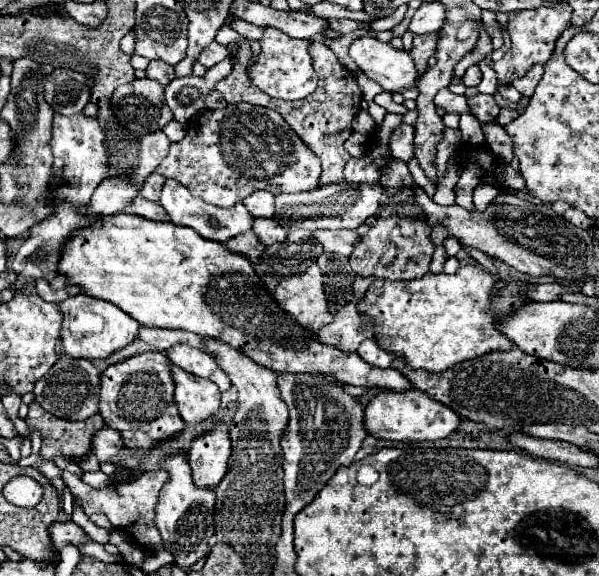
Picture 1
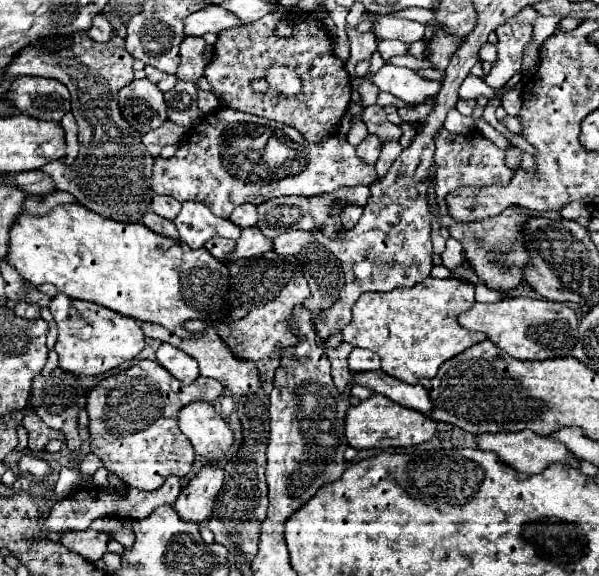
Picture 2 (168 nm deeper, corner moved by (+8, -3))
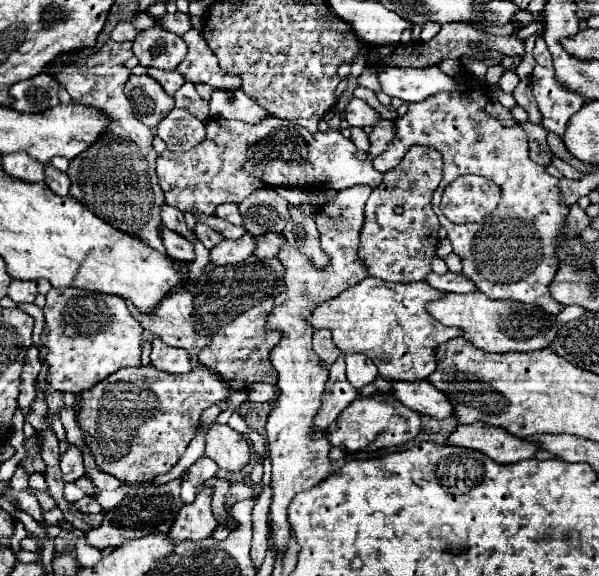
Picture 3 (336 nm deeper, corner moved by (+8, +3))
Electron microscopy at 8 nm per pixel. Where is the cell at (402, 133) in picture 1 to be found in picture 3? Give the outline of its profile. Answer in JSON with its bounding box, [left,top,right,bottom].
[343,98,379,128]

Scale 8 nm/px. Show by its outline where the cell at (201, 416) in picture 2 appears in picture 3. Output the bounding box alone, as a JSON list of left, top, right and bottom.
[205,424,251,472]

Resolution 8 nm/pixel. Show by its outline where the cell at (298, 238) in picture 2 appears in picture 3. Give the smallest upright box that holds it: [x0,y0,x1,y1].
[253,232,283,260]

